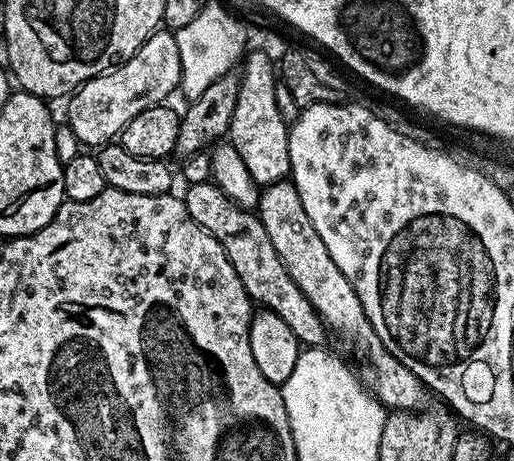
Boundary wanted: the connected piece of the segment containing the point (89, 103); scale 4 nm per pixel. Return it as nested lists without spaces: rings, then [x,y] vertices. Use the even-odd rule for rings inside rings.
[[[169,31],[152,33],[128,59],[120,62],[108,73],[101,73],[84,81],[68,98],[69,118],[67,124],[85,147],[110,144],[135,115],[145,109],[160,105],[169,92],[181,84],[181,60],[176,36]]]

